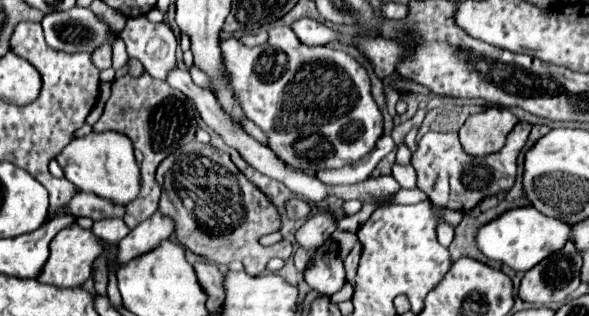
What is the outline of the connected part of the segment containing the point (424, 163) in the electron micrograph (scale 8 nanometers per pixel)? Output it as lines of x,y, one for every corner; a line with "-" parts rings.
520,122
516,128
508,134
506,144
500,152
492,152
480,158
474,158
468,154
456,132
428,132
418,142
418,152
412,156
412,166
418,172
418,188
422,188
430,202
450,208
450,210
472,210
476,208
486,196
494,196
498,192
506,192
512,188
516,178
516,158
522,146
526,144
526,138
532,130
532,124

